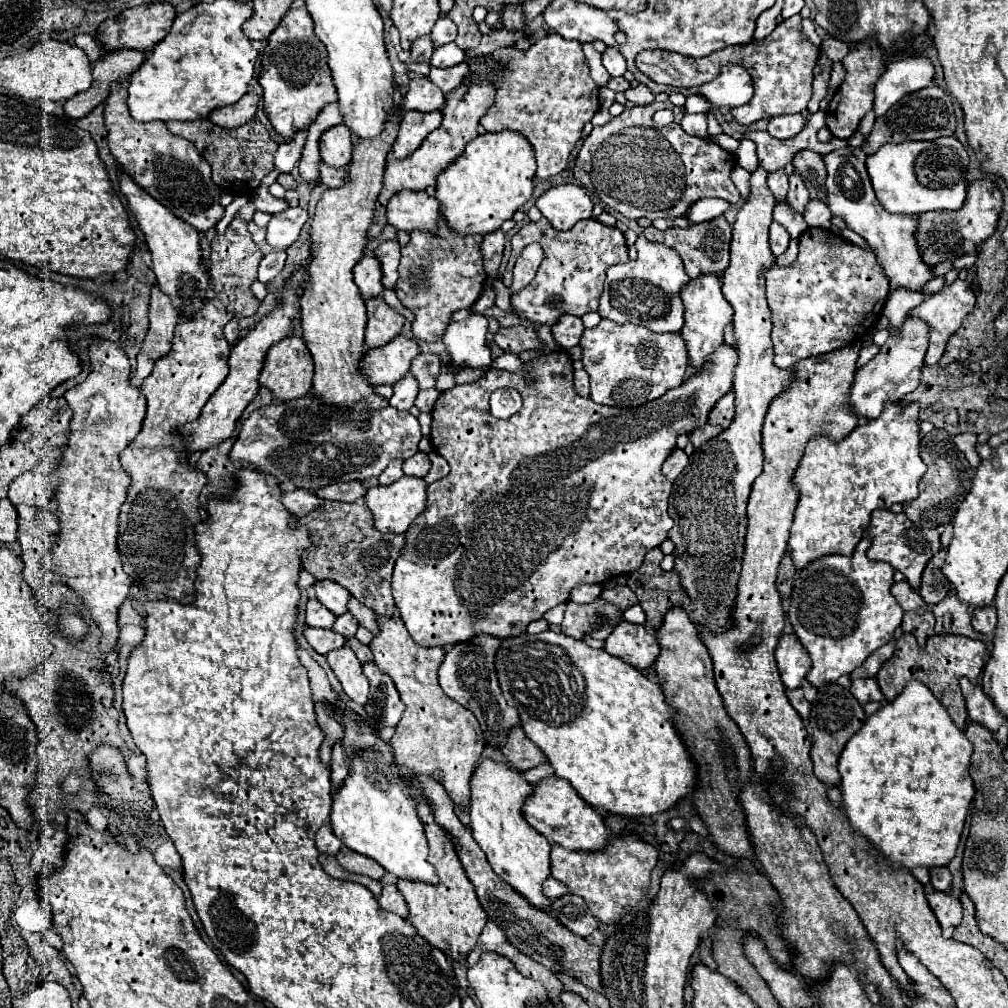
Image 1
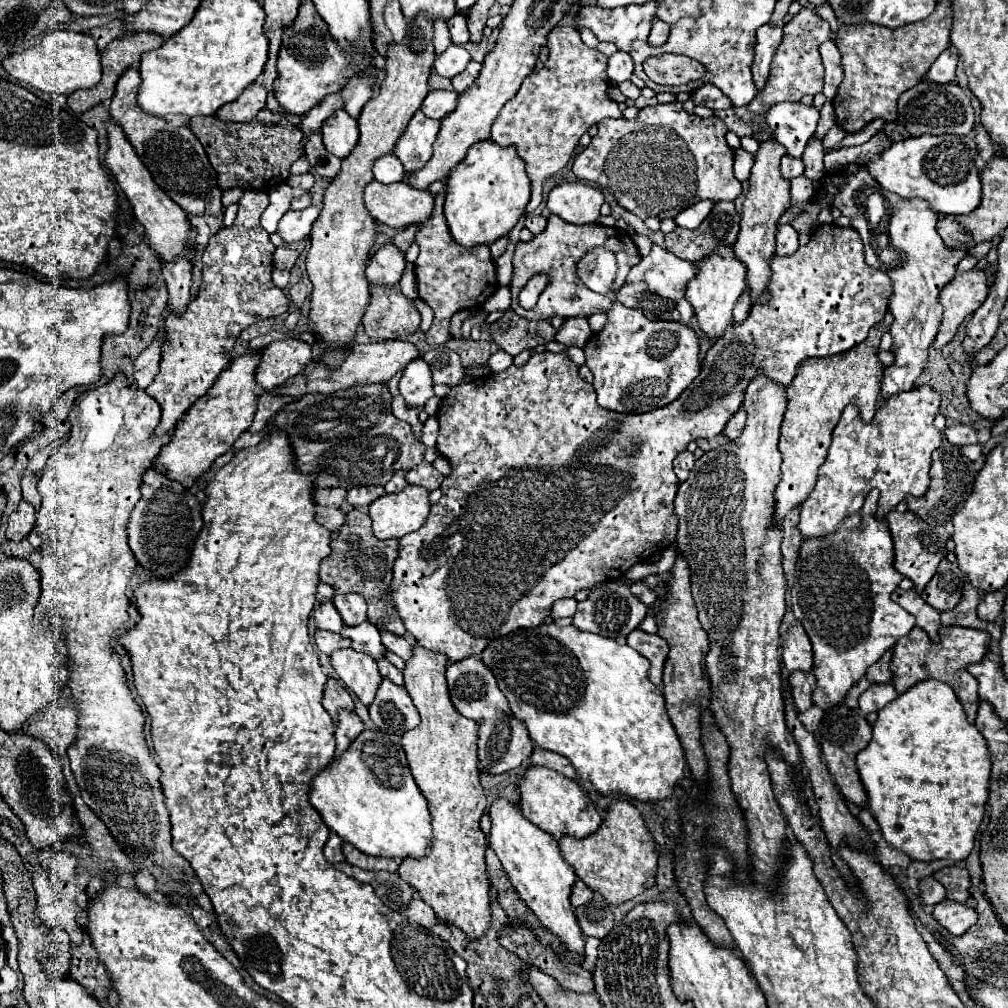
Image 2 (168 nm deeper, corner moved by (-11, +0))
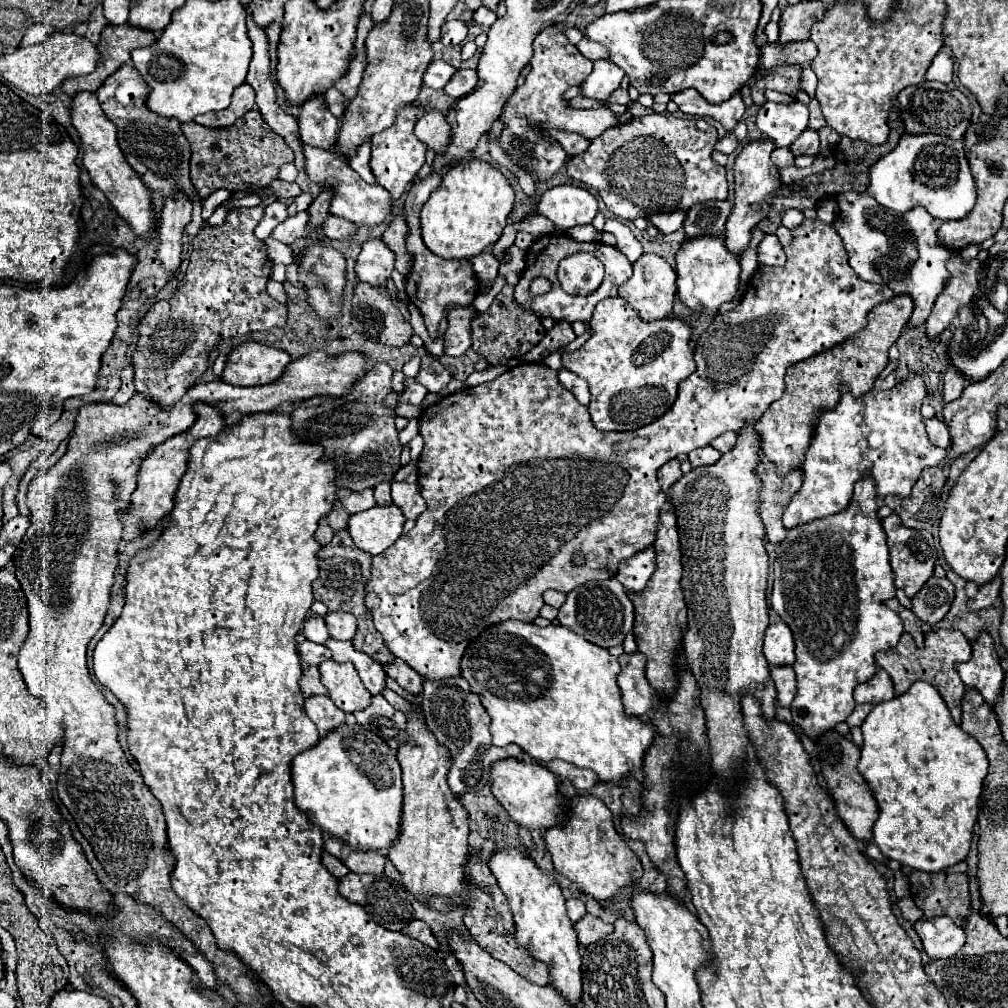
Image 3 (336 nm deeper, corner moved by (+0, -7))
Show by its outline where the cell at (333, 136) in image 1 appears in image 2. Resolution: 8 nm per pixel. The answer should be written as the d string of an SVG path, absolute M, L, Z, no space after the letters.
M339 109L337 113L333 113L333 117L329 117L329 121L325 121L325 125L321 127L321 135L327 151L339 159L345 159L359 141L357 119Z

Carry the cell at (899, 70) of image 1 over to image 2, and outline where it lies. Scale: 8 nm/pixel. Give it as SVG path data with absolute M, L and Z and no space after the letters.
M943 51L937 61L931 65L931 69L925 73L923 81L931 83L949 83L955 79L955 67L957 67L957 55L953 51Z

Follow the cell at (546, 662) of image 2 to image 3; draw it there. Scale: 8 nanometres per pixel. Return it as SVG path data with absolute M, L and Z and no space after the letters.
M504 620L500 624L494 624L490 628L486 628L476 640L472 640L462 656L460 662L462 668L462 676L468 680L470 684L470 692L478 694L482 706L486 708L486 712L490 714L492 722L490 722L490 734L492 734L492 744L494 746L506 746L510 742L518 744L526 754L530 754L534 760L538 762L550 762L554 758L560 758L564 762L570 762L578 768L590 768L598 774L598 778L602 782L610 780L610 782L622 782L632 770L642 770L642 760L644 754L648 750L648 746L652 744L654 736L656 736L656 728L650 722L644 722L640 718L630 718L624 714L624 706L622 706L622 694L620 688L616 684L616 676L618 676L618 658L612 656L608 650L602 650L596 644L590 644L584 636L568 630L566 626L554 626L548 624L546 628L540 628L536 624L528 624L528 622L520 622L520 620Z

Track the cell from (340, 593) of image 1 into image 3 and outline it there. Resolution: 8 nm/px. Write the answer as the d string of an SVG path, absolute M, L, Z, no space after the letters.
M330 612L326 618L330 636L336 640L352 640L356 634L356 620L348 612Z

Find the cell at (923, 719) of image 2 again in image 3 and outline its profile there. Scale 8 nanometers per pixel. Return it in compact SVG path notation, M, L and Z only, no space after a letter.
M920 680L920 682L914 682L910 686L910 690L904 692L902 696L896 696L888 702L876 704L862 724L862 734L864 734L864 746L862 746L862 758L860 758L858 768L860 768L860 774L866 778L868 786L872 788L874 798L876 798L878 808L880 808L880 816L874 822L874 842L882 850L882 854L890 860L896 860L904 866L910 866L910 868L922 870L922 872L940 872L940 870L946 870L946 868L966 860L968 850L970 850L970 842L972 842L972 836L974 836L974 824L976 824L976 818L978 818L978 802L980 802L980 794L982 794L982 782L988 774L988 758L986 758L984 748L978 744L978 740L974 740L960 726L954 724L950 710L946 708L938 690L932 684Z

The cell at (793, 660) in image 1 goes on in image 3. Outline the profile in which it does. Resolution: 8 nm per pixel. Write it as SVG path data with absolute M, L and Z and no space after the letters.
M782 620L766 628L764 656L772 666L792 666L794 664L792 632Z

